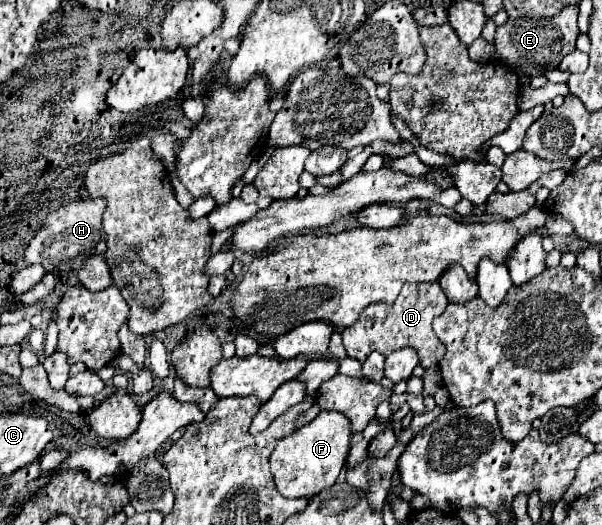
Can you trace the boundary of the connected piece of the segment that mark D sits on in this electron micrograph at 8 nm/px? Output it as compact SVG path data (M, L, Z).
M406 283L394 305L384 305L384 303L368 305L354 325L342 329L340 335L344 339L348 357L364 361L372 351L390 355L396 349L414 347L420 355L420 365L424 369L438 365L438 361L442 361L444 349L442 349L442 343L438 341L438 337L434 337L432 319L436 315L444 313L446 305L448 305L448 297L444 295L444 291L438 283Z

